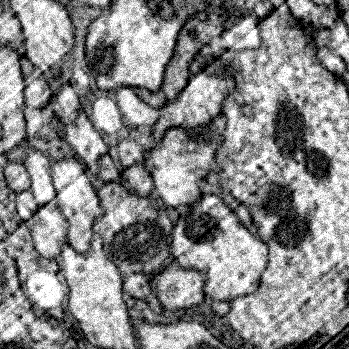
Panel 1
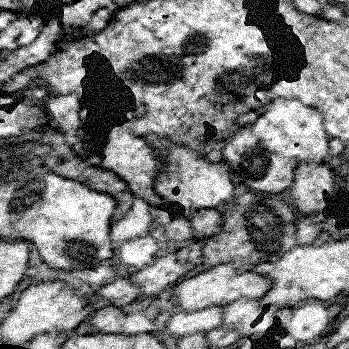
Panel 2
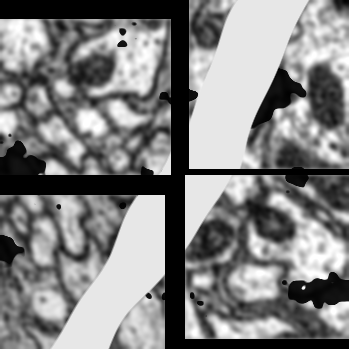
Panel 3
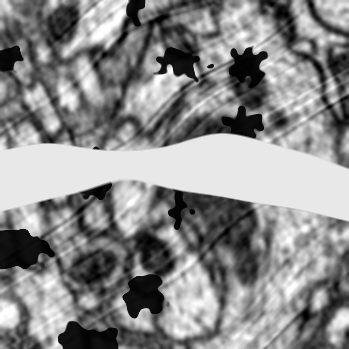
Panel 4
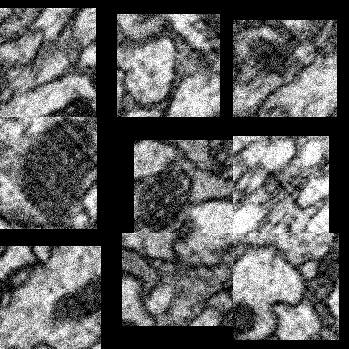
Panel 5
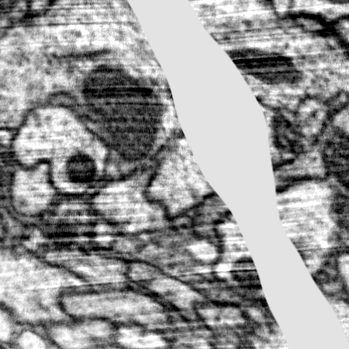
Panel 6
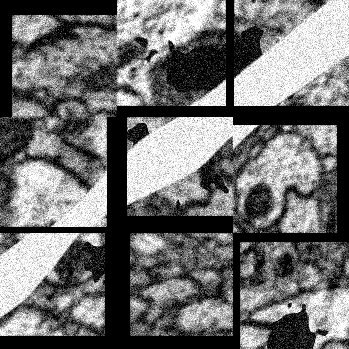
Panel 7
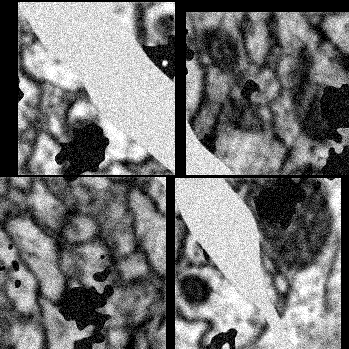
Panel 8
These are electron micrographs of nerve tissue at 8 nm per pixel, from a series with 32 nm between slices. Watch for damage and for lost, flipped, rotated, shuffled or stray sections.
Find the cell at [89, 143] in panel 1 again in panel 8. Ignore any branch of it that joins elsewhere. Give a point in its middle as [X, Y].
[38, 203]

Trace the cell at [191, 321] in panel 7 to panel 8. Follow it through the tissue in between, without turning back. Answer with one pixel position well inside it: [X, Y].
[39, 251]

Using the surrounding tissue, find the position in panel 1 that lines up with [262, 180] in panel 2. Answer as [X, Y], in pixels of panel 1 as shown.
[183, 236]

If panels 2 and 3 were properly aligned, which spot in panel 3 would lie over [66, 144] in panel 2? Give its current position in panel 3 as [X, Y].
[201, 6]

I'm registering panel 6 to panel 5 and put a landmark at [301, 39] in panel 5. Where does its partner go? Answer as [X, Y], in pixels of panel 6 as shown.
[33, 221]

